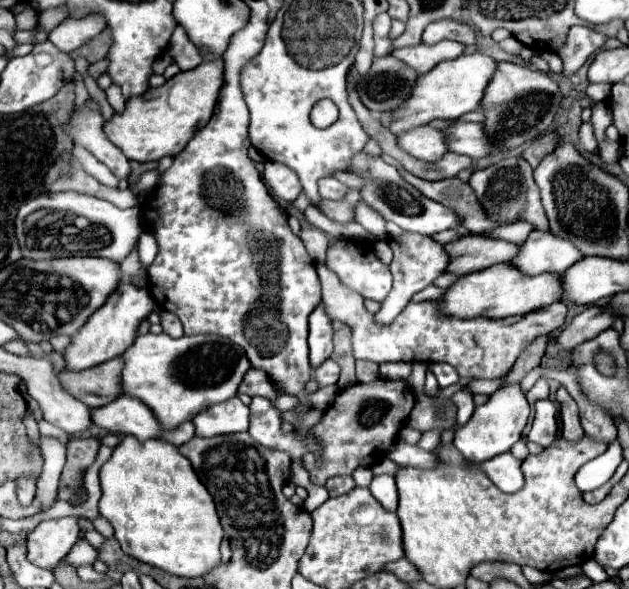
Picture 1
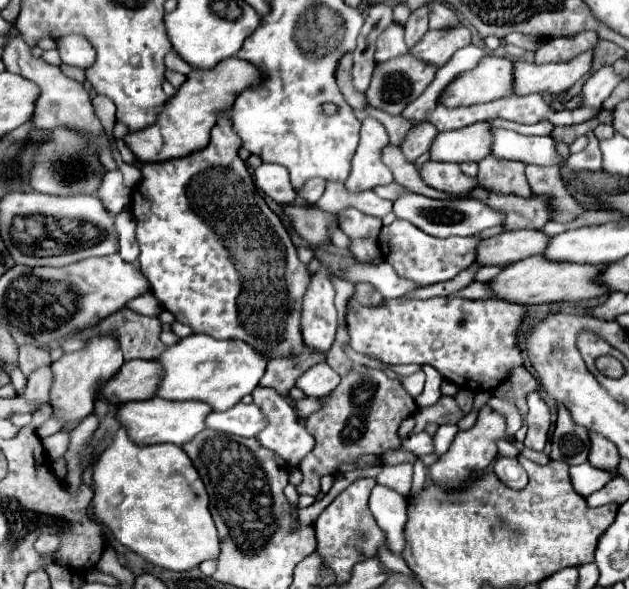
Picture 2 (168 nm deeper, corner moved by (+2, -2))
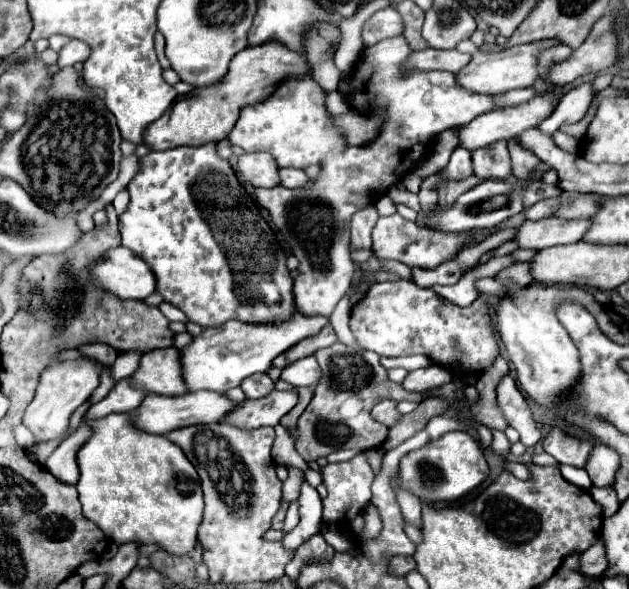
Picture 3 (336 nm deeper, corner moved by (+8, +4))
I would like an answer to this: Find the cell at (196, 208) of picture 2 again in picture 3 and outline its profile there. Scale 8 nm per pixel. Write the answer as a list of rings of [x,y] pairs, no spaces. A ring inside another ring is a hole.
[[[208,143],[202,147],[176,147],[170,151],[154,151],[146,157],[142,157],[140,171],[130,181],[128,191],[130,191],[130,205],[120,215],[122,245],[136,251],[150,265],[150,269],[154,271],[156,281],[158,281],[158,293],[164,297],[164,301],[182,309],[192,323],[198,323],[202,327],[218,327],[230,319],[240,319],[246,323],[270,323],[270,319],[278,321],[278,317],[290,315],[290,311],[294,311],[296,305],[294,305],[294,293],[292,293],[292,277],[286,269],[286,253],[278,247],[270,225],[260,217],[256,203],[248,197],[248,193],[236,179],[236,173],[232,171],[230,163],[216,155],[216,143]]]

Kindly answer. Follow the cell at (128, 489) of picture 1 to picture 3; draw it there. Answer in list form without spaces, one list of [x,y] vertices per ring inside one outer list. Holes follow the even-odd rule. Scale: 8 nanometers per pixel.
[[[138,411],[86,421],[92,429],[92,435],[78,449],[76,455],[80,467],[80,481],[76,487],[80,493],[82,511],[90,521],[94,521],[104,531],[104,535],[110,541],[118,545],[130,541],[146,545],[158,543],[164,551],[174,555],[190,553],[196,547],[198,525],[202,521],[204,511],[198,473],[176,443],[170,443],[164,435],[150,435],[146,431],[138,431],[138,427],[134,427],[134,415],[138,415]]]

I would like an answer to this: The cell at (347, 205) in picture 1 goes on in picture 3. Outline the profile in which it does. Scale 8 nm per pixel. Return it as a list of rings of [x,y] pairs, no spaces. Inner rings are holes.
[[[366,207],[354,213],[350,223],[350,235],[352,235],[352,247],[354,249],[370,249],[372,247],[372,229],[378,221],[376,207]]]

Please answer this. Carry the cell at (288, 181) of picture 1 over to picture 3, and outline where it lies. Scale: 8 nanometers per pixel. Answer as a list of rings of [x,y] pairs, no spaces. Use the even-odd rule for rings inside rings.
[[[244,153],[244,155],[240,155],[236,171],[252,187],[276,187],[276,185],[280,185],[278,165],[274,163],[274,157],[270,157],[268,153]]]

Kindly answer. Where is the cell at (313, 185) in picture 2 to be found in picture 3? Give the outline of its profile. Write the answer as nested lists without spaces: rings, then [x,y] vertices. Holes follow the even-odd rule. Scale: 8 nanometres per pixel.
[[[280,169],[280,185],[288,187],[288,189],[296,189],[296,187],[304,187],[308,183],[308,177],[302,169]]]

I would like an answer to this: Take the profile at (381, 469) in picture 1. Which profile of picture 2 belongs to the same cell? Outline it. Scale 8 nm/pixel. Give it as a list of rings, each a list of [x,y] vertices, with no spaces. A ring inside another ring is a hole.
[[[380,463],[380,473],[376,475],[376,483],[388,485],[396,489],[402,495],[408,495],[412,487],[412,463],[400,463],[400,465],[384,465]]]

